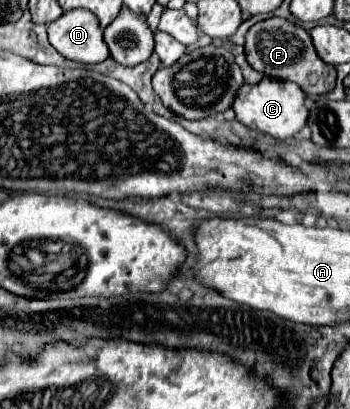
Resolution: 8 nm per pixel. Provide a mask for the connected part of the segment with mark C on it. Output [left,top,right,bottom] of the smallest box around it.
[232,77,308,139]

